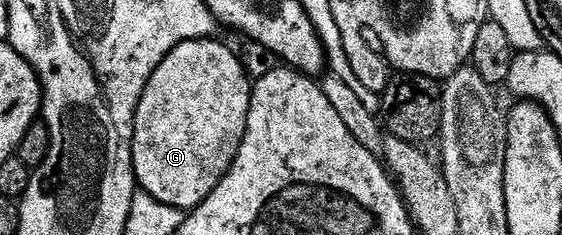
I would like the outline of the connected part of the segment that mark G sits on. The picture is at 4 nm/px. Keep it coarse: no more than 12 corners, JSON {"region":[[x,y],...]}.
{"region":[[181,42],[133,121],[137,185],[209,199],[249,123],[221,42]]}

